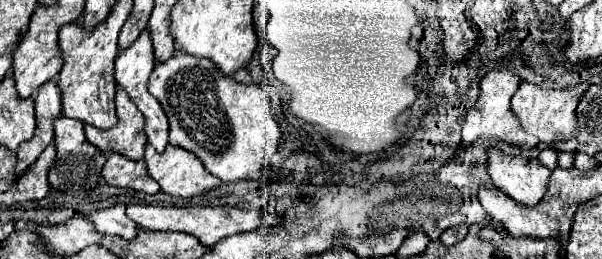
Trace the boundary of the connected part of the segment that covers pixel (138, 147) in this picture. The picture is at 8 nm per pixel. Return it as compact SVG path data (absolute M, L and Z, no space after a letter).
M120 87L116 89L116 113L118 125L108 131L86 125L84 131L88 141L102 151L114 151L132 161L142 159L146 147L144 117Z

